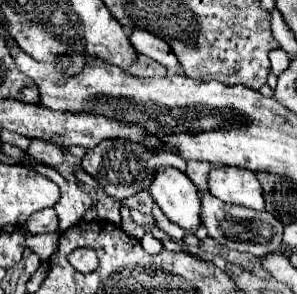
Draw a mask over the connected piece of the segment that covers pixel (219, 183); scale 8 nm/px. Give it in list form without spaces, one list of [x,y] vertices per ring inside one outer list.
[[[214,167],[208,175],[210,193],[226,203],[264,209],[260,181],[254,171],[240,167]]]

